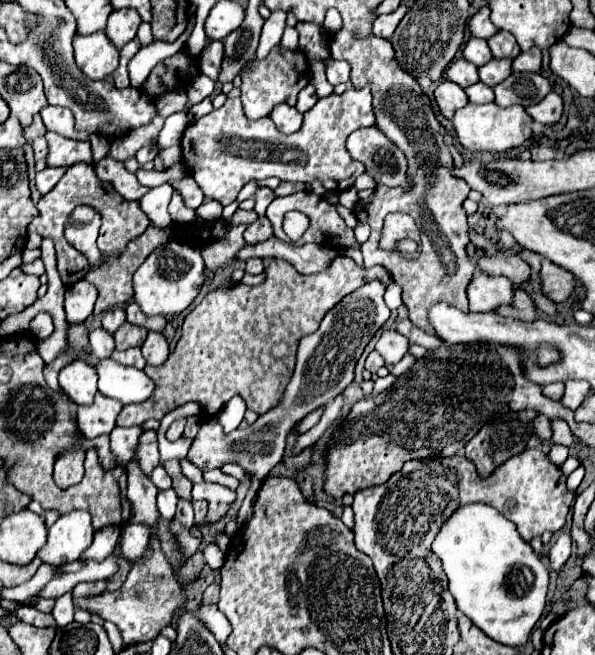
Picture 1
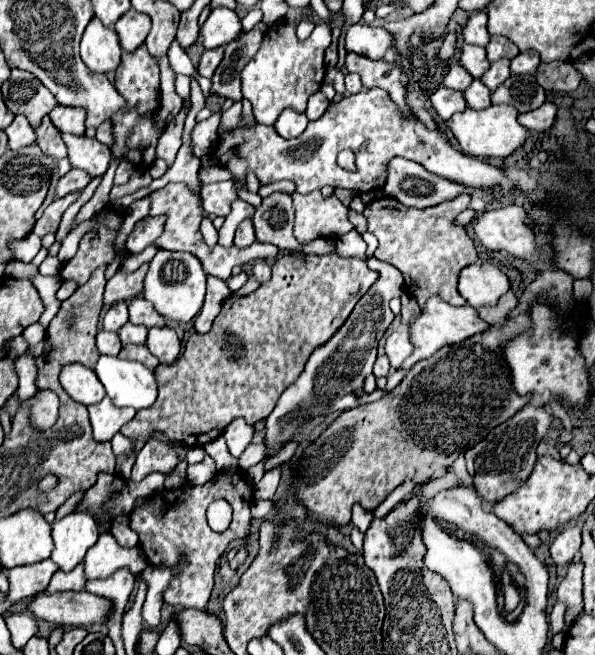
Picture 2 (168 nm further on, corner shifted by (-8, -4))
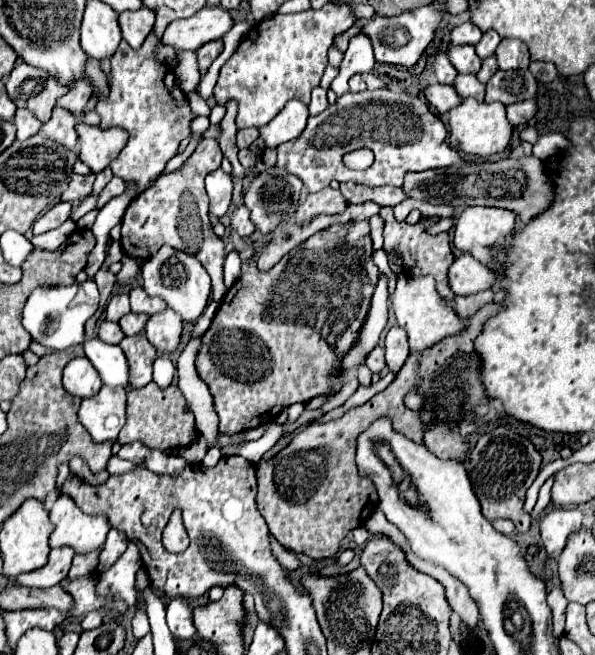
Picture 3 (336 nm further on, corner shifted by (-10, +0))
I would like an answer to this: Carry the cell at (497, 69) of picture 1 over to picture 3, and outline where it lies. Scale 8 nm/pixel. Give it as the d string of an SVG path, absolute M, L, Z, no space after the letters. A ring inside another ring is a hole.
M488 56L488 58L484 58L484 60L482 60L482 68L480 68L480 72L478 72L476 76L478 76L478 80L480 80L480 82L484 82L484 84L486 84L486 80L490 80L496 72L498 72L496 56Z

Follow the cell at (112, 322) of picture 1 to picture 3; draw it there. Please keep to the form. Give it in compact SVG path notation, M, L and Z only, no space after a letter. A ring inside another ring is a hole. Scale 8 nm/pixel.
M116 294L112 296L112 300L106 306L106 320L110 322L118 322L122 316L126 316L130 312L130 302L128 302L128 294Z

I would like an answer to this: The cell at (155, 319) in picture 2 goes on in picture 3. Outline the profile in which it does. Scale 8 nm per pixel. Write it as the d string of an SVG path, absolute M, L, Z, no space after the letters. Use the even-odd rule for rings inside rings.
M136 286L136 288L130 290L130 306L132 306L132 312L144 312L148 316L158 314L158 312L162 312L166 308L164 300L148 296L142 286Z

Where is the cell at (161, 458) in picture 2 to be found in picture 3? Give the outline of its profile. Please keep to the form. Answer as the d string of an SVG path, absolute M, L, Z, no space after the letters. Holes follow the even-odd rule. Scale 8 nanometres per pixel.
M114 456L108 464L110 474L126 474L126 472L132 472L132 470L138 470L138 468L144 468L144 464L134 464L134 462L128 462L128 460L120 460L118 456Z

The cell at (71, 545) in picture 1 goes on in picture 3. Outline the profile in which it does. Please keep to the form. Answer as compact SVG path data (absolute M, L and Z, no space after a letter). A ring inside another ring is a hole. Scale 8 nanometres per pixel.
M62 494L50 508L50 522L54 524L50 548L70 546L76 554L102 548L110 530L106 516L84 514L68 494Z

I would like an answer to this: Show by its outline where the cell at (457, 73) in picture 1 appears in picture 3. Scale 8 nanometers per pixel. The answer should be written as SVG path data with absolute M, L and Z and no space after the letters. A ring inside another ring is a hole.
M438 54L434 58L434 72L436 72L436 78L440 84L450 84L450 86L454 84L454 80L458 76L456 68L452 66L452 62L448 60L446 54Z

